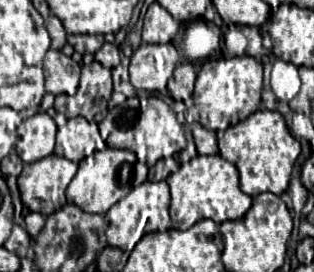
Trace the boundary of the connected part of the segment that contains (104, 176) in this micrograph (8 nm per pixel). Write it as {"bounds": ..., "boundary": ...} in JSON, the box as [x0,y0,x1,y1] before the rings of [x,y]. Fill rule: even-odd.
{"bounds":[67,149,137,213],"boundary":[[[105,149],[97,151],[91,157],[83,159],[79,163],[79,171],[73,177],[73,181],[67,187],[67,201],[75,203],[83,211],[91,213],[107,213],[111,205],[115,205],[119,199],[123,199],[131,190],[129,185],[121,185],[121,169],[125,165],[137,163],[137,157],[133,151],[123,151],[123,149]]]}

